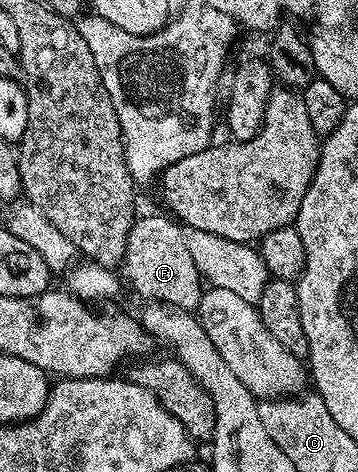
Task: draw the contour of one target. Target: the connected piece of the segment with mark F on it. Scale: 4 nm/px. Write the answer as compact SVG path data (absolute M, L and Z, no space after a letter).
M149 214L146 218L138 217L133 223L127 236L125 261L123 263L124 277L142 294L149 298L150 303L171 306L175 310L196 311L203 293L203 276L198 272L195 260L191 260L191 252L187 248L185 230L172 217L161 214Z

